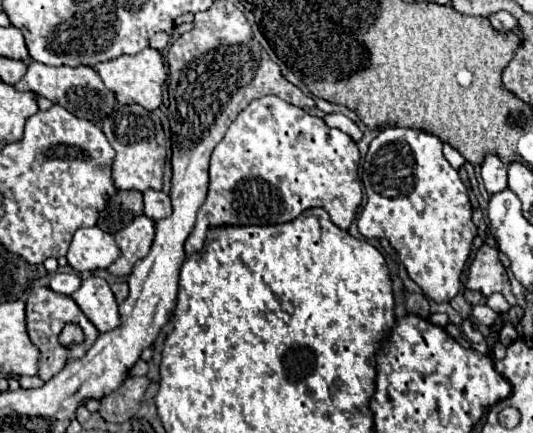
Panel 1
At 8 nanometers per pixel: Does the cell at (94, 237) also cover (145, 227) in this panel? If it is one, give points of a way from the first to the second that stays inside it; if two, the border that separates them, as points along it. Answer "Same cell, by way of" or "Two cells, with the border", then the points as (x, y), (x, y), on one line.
Two cells, with the border (108, 270), (108, 268), (121, 256), (121, 250), (119, 249), (117, 242), (115, 241), (114, 235)

